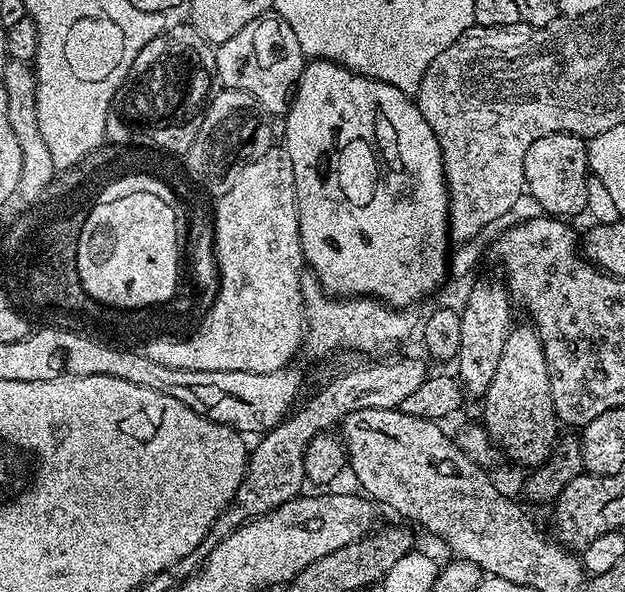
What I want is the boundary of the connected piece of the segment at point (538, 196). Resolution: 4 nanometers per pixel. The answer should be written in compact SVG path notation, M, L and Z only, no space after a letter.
M565 132L558 134L546 134L546 138L538 138L530 150L526 150L526 162L524 163L524 187L527 195L533 196L541 204L547 215L557 218L572 218L586 209L586 194L588 193L588 182L590 169L588 166L588 145L581 137L571 136Z

